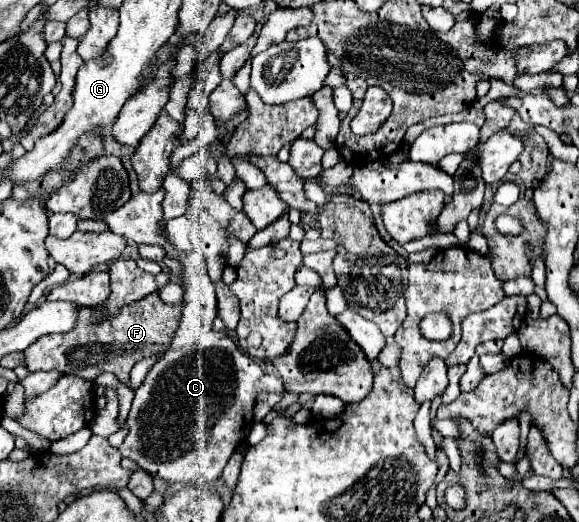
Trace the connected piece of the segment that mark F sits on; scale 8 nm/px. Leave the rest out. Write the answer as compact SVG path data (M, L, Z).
M150 293L148 297L134 301L120 309L120 313L112 321L104 321L100 325L94 325L94 309L80 309L78 325L64 333L64 335L46 335L40 337L30 345L30 349L24 349L26 357L26 369L28 371L62 371L64 375L78 375L84 379L94 381L102 371L108 371L116 375L116 379L124 385L128 385L130 369L144 357L150 355L162 355L178 325L182 305L168 305L160 301L158 293Z

